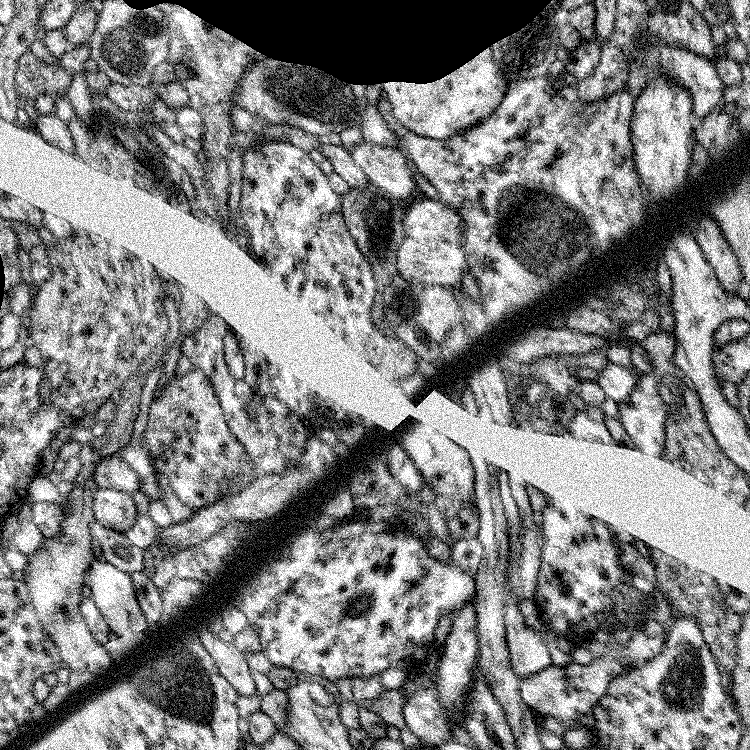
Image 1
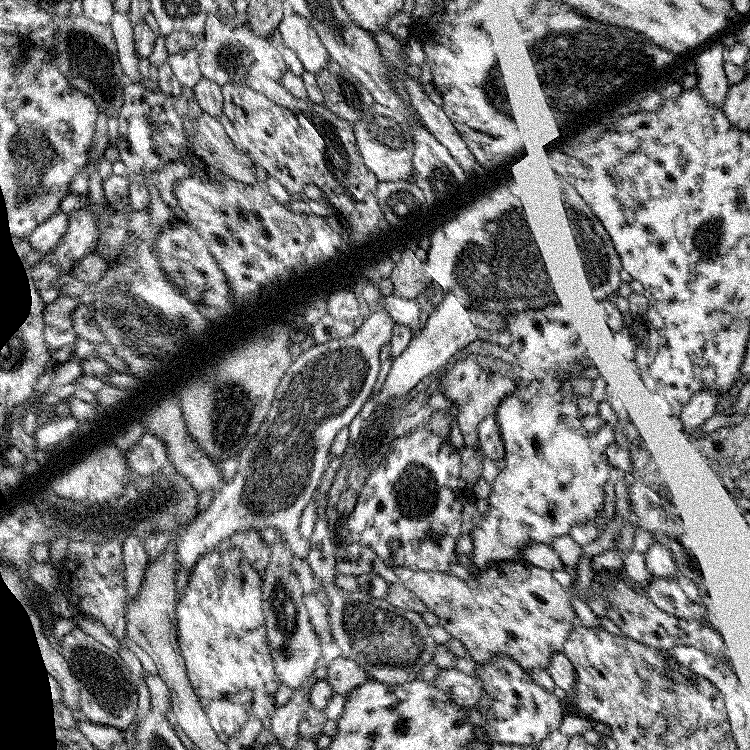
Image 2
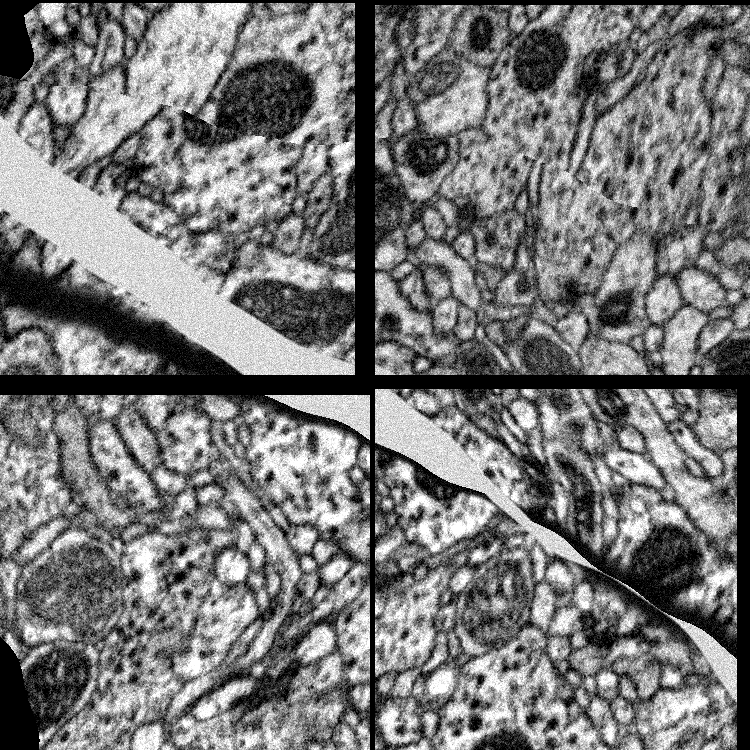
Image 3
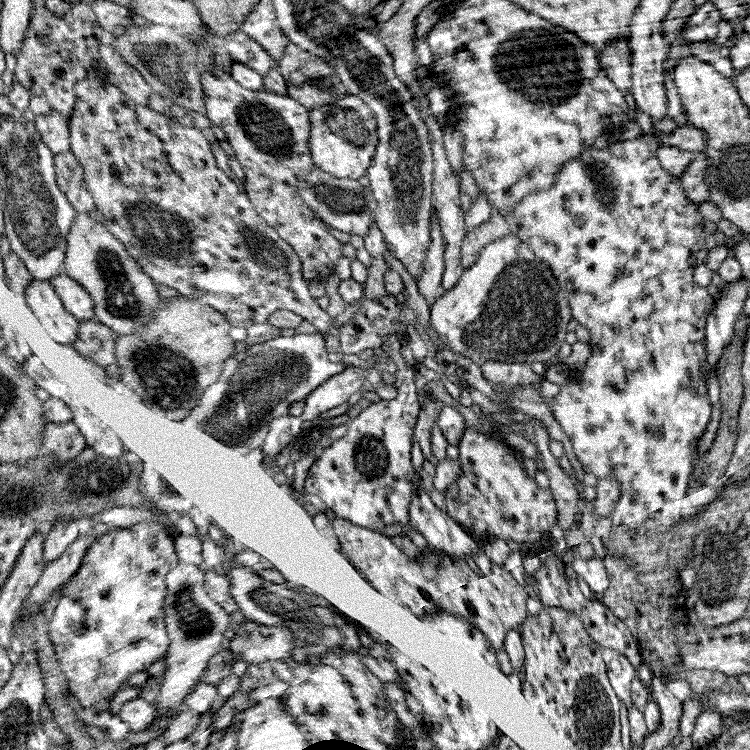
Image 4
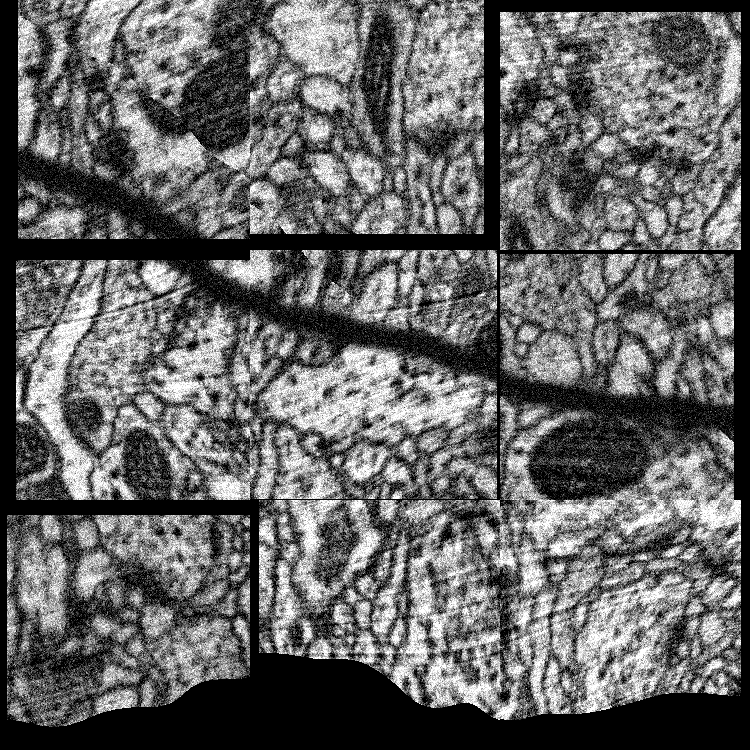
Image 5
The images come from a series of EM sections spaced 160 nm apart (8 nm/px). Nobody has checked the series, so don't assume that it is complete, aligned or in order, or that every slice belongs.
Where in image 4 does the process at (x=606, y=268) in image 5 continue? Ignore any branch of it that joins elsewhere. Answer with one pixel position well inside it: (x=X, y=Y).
(x=74, y=296)

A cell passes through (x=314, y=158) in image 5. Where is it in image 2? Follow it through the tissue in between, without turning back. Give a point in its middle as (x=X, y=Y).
(x=325, y=390)

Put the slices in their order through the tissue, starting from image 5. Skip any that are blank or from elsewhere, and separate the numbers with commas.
5, 1, 3, 2, 4

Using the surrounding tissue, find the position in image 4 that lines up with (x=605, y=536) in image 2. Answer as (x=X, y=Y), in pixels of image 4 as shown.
(x=528, y=544)

